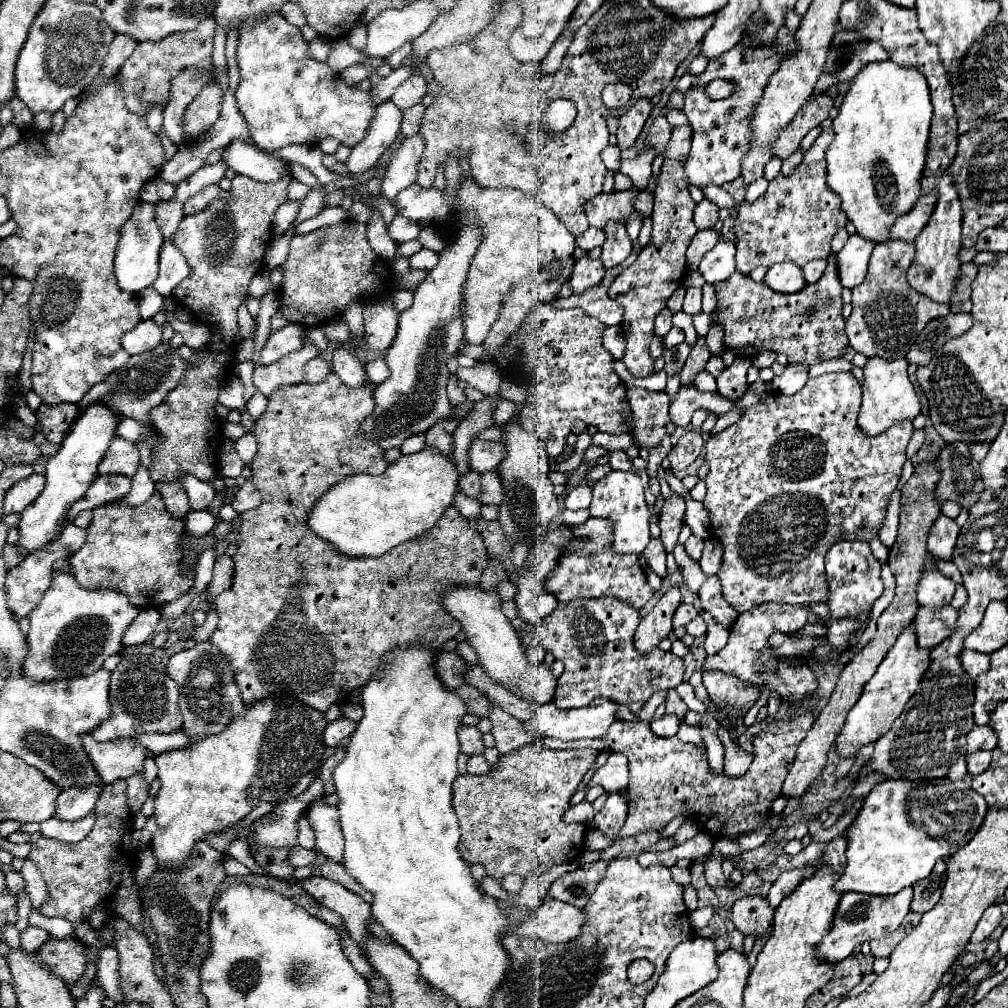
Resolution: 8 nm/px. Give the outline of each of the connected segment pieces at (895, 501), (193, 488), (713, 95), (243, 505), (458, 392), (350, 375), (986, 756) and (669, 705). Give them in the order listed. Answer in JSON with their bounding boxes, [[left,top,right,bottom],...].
[[880,489,900,547],[182,475,216,509],[706,79,732,99],[232,479,262,513],[448,373,466,405],[332,345,364,387],[966,751,992,775],[666,689,688,721]]

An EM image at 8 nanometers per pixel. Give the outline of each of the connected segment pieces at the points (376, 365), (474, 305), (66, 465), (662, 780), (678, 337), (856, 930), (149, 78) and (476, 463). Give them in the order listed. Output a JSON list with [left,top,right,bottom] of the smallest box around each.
[[366,359,390,385],[388,175,576,343],[16,403,118,557],[584,711,812,851],[664,327,684,347],[816,887,914,963],[120,17,216,115],[470,439,504,473]]

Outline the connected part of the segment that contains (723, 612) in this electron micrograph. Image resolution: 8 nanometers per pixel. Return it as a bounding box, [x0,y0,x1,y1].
[698,575,738,629]

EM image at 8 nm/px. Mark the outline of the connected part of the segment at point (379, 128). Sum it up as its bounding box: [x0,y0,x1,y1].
[346,101,402,179]

